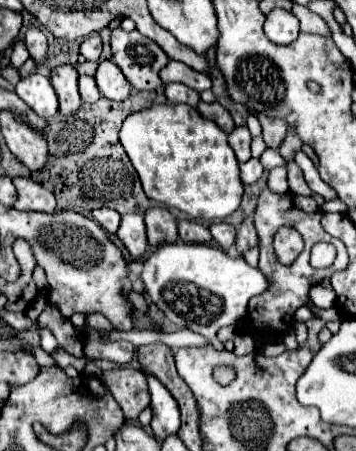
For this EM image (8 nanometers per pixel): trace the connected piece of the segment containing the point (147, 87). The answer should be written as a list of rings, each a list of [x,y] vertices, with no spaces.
[[[115,27],[111,31],[111,51],[115,63],[137,91],[155,91],[161,87],[159,71],[169,63],[169,57],[157,43],[137,29],[123,31]]]

